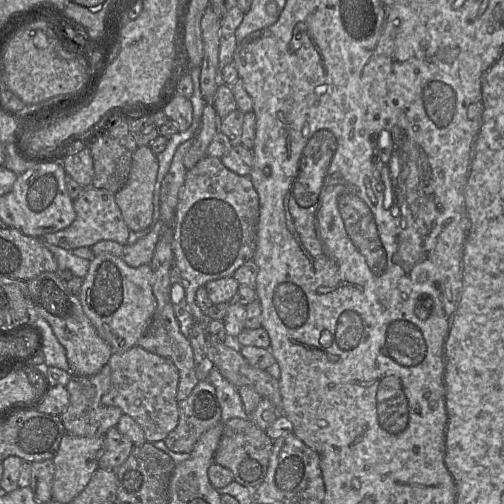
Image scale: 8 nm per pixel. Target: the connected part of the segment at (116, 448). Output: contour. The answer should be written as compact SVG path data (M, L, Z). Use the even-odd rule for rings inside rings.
M117 427L110 428L104 436L104 445L98 460L98 467L116 470L129 457L134 444L122 435Z

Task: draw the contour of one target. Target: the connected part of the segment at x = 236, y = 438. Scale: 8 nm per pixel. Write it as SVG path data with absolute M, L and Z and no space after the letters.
M232 418L223 424L214 462L230 469L237 483L254 490L267 474L272 447L273 440L251 420Z

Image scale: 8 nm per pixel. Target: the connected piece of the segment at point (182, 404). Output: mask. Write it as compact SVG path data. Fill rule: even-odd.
M201 380L187 398L178 402L179 421L164 442L179 453L191 453L202 434L221 422L221 406L215 387Z

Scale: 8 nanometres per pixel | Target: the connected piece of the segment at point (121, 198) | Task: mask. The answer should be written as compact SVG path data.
M149 146L132 153L127 182L114 194L123 219L131 231L141 231L152 222L153 196L159 163Z

